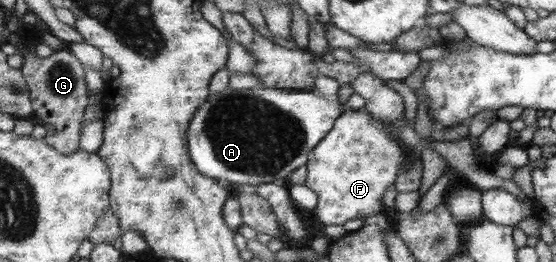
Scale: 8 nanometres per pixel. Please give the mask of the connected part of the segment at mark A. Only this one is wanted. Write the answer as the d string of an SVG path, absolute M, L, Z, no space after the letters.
M264 87L209 93L186 131L190 160L202 176L232 187L286 183L294 169L307 162L313 147L332 130L345 101L328 100L316 91Z

